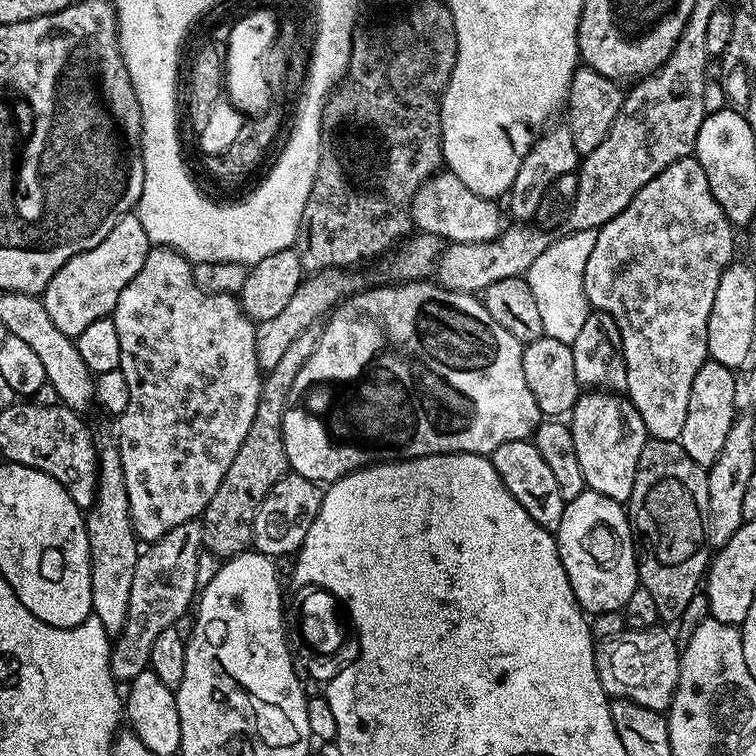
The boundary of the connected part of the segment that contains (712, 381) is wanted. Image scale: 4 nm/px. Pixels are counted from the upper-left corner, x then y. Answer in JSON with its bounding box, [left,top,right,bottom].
[679,359,738,470]

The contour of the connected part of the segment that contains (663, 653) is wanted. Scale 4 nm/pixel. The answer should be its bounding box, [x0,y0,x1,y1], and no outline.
[596,626,681,713]

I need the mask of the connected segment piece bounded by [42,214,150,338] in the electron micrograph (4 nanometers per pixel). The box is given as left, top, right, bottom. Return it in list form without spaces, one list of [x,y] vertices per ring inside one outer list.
[[[135,214],[123,216],[90,250],[80,252],[70,258],[64,266],[50,278],[45,286],[42,299],[46,306],[46,314],[50,314],[50,322],[62,330],[62,334],[75,338],[90,326],[90,322],[98,322],[98,318],[111,316],[118,302],[118,294],[126,290],[130,278],[142,270],[142,262],[146,262],[149,250],[148,235],[142,230],[142,222]]]

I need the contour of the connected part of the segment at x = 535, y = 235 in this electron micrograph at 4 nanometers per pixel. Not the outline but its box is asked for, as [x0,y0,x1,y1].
[434,222,554,293]

